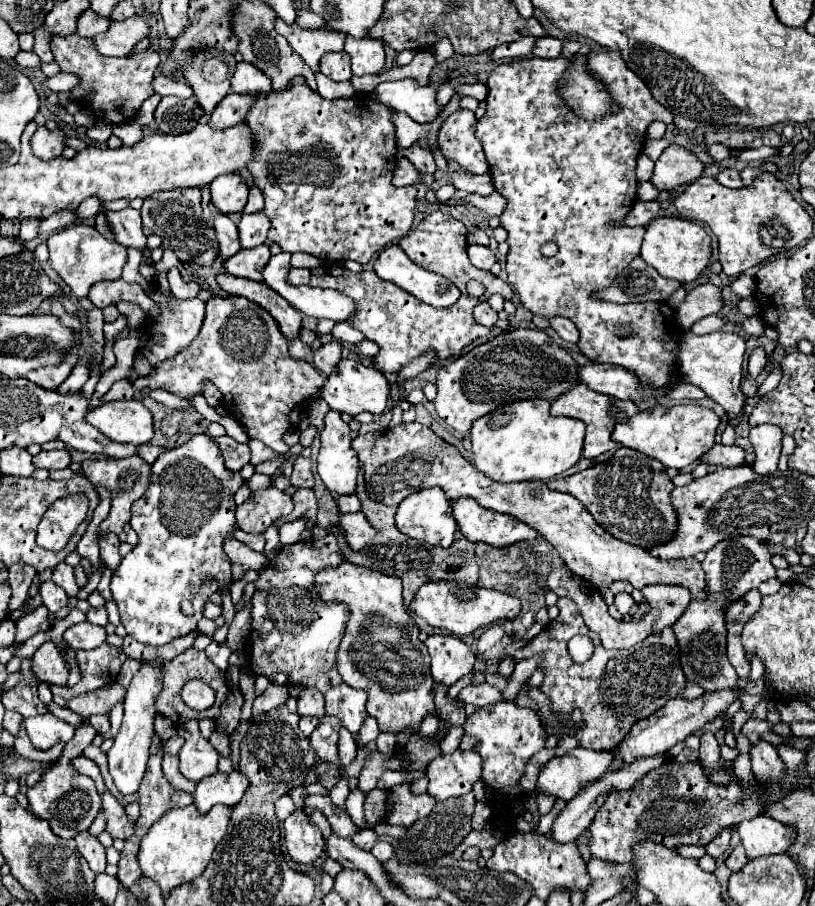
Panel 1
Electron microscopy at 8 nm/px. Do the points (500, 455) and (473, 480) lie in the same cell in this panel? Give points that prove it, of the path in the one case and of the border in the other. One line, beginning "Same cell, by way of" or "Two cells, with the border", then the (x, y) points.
Two cells, with the border (473, 464), (482, 474), (498, 482), (523, 482), (533, 480), (534, 478), (544, 479), (545, 481)

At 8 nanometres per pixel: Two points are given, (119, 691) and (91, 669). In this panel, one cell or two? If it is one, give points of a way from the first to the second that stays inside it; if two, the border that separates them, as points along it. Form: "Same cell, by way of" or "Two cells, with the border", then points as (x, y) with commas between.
Two cells, with the border (66, 700), (79, 696), (80, 694), (87, 694), (88, 692), (93, 692), (102, 689), (104, 688), (104, 686), (108, 686), (108, 684), (117, 682)

